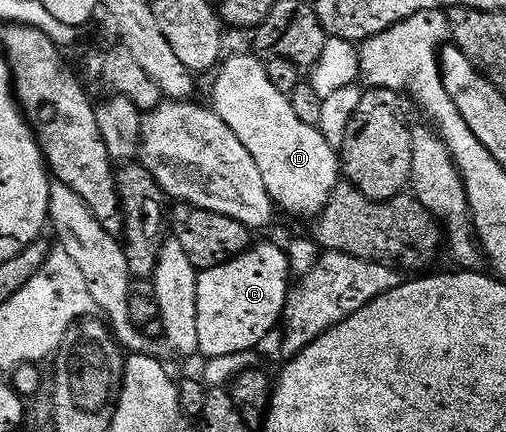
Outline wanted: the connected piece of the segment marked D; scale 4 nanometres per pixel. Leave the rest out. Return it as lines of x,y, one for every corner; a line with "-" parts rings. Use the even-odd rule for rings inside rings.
250,55
231,56
228,60
226,57
222,61
215,80
213,111
241,138
241,146
253,154
272,201
291,216
314,218
341,182
340,153
318,128
301,122
293,114
289,97
269,82
266,63
258,55

